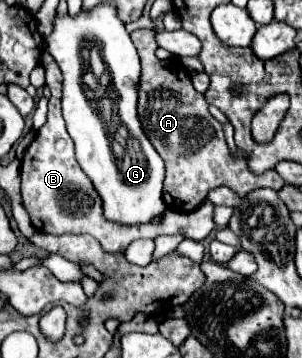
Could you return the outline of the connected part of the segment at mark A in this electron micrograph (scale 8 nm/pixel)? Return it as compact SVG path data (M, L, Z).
M137 29L133 31L133 43L139 51L139 57L141 57L141 83L139 83L139 117L143 121L143 127L147 129L147 135L151 137L151 143L155 145L157 153L163 157L165 161L165 169L167 169L167 175L165 175L165 183L163 183L163 201L167 205L167 209L173 209L173 211L179 211L179 213L191 213L195 211L207 197L207 193L219 185L225 185L229 189L233 189L239 197L245 197L249 191L253 189L259 189L259 187L271 187L275 191L279 191L285 181L279 177L279 173L275 169L271 171L265 171L263 175L255 175L249 165L247 165L247 155L237 149L235 153L229 151L227 147L227 141L223 137L223 125L209 113L209 105L205 101L205 95L203 93L197 93L193 83L191 83L191 77L189 77L189 71L185 69L185 65L177 59L171 59L169 63L163 63L155 57L155 33L151 29Z

